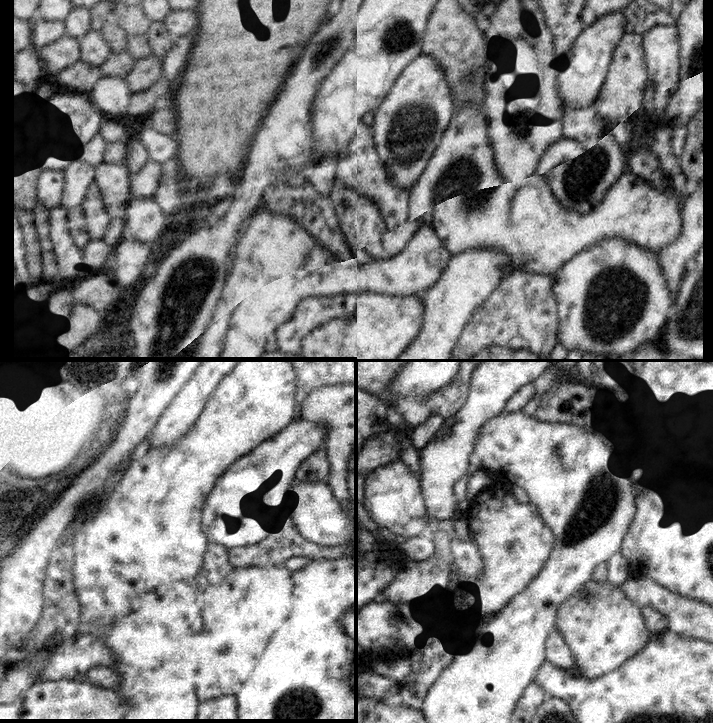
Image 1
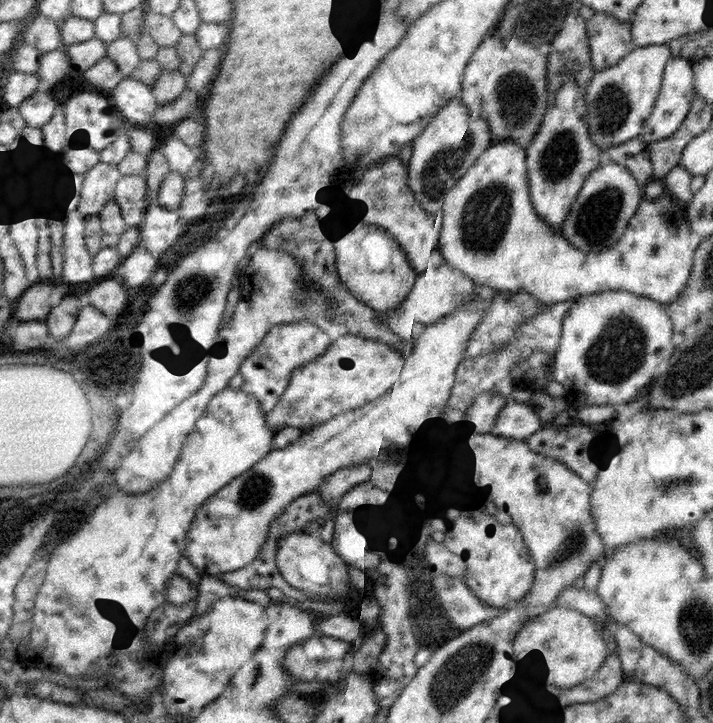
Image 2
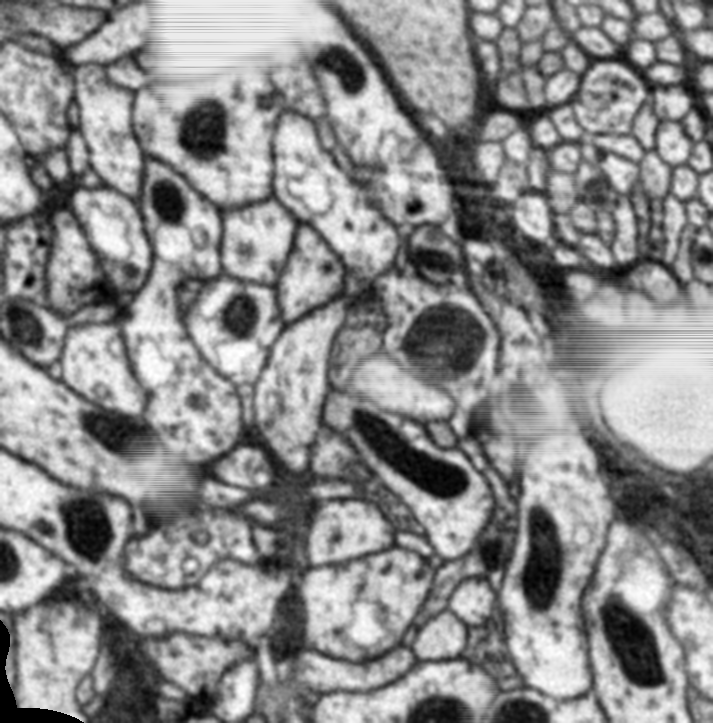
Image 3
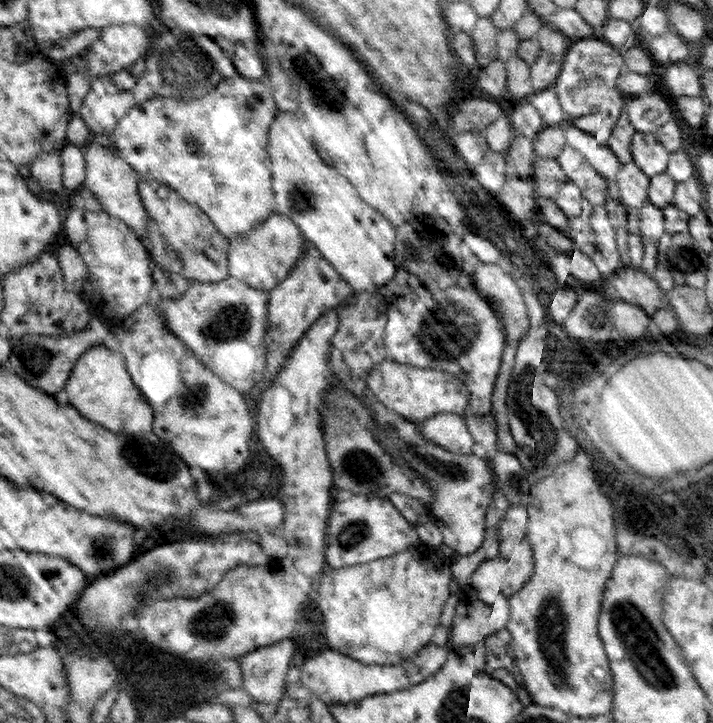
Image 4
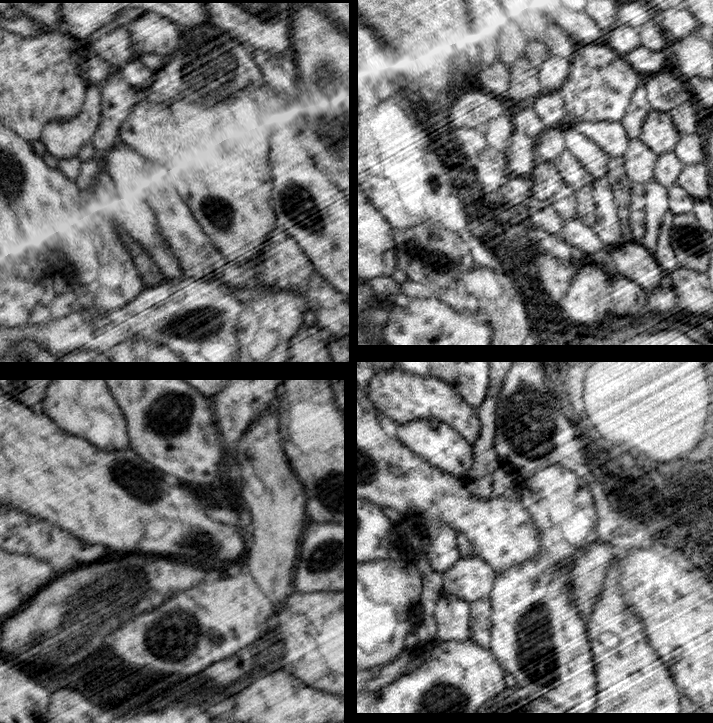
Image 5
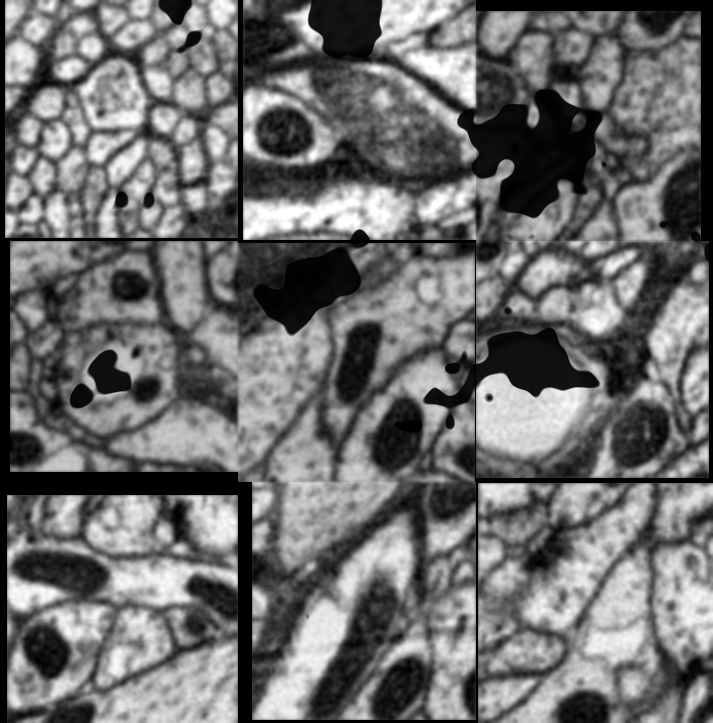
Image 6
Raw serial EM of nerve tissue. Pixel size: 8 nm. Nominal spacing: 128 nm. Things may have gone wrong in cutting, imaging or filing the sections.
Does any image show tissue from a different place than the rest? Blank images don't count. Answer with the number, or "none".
none

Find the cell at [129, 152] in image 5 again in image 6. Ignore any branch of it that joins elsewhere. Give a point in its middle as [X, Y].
[57, 511]

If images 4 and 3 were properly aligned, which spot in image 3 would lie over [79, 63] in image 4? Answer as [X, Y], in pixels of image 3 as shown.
[97, 47]

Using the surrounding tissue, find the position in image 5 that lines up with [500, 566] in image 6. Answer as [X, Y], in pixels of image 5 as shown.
[444, 312]

